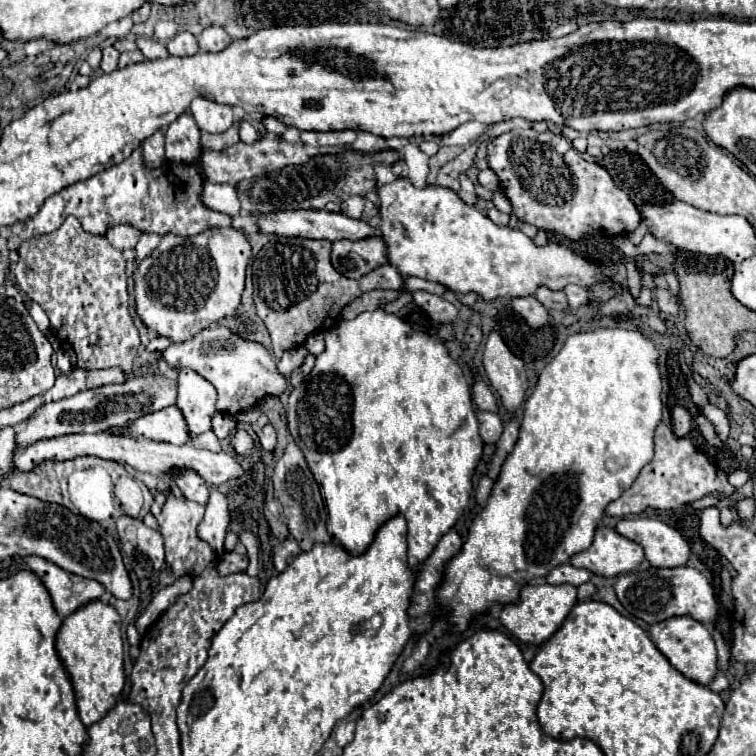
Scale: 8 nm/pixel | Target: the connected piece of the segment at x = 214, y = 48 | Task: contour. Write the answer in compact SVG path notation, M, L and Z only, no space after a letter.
M210 26L210 28L206 28L206 30L198 36L200 52L220 52L220 50L224 50L230 42L232 42L232 38L230 38L230 36L226 34L226 30L220 28L220 26Z

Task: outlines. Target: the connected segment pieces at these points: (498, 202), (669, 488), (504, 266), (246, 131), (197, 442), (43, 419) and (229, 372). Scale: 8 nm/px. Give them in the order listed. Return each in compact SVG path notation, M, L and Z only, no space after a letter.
M494 192L494 198L492 198L492 202L494 202L494 206L496 206L500 212L508 214L508 216L512 218L512 222L514 222L514 212L512 212L512 206L510 206L508 198L506 198L502 192Z
M658 424L654 436L654 458L642 468L636 482L614 502L606 506L606 514L614 518L628 518L646 512L646 508L656 510L678 510L706 494L718 498L730 496L734 488L728 484L728 474L714 466L706 454L698 452L688 438L678 438L670 426Z
M398 178L392 184L384 184L378 188L380 196L380 234L386 244L388 252L388 264L392 264L402 278L418 276L430 282L440 282L448 286L452 292L466 294L476 292L484 300L492 300L498 296L504 298L518 298L518 296L530 296L538 284L546 284L548 288L562 290L566 284L578 284L578 286L592 286L594 282L602 280L602 266L592 264L590 260L578 256L566 246L548 242L544 248L538 248L526 234L520 230L510 230L508 226L496 226L486 214L482 214L478 208L468 206L462 202L456 192L440 186L426 186L424 190L418 190L410 184L408 178Z
M242 122L242 124L240 124L240 140L242 140L242 142L254 144L254 142L260 140L260 138L262 138L262 134L260 134L254 126L250 126L248 122Z
M208 430L208 432L204 432L204 434L200 434L198 438L194 438L192 440L192 444L196 446L196 448L204 448L204 450L210 450L210 452L220 452L220 440L216 438L216 434L212 432L212 430Z
M158 374L132 378L126 384L108 384L100 388L82 390L70 398L48 402L36 408L36 412L28 418L26 428L16 432L16 448L26 448L38 440L56 438L64 434L80 434L80 432L96 434L116 426L124 426L126 422L136 420L138 416L172 406L174 400L176 400L176 382Z
M218 324L204 328L182 344L170 344L160 352L160 360L174 370L190 368L206 378L218 390L218 410L224 414L238 414L256 406L264 396L280 396L288 388L286 378L278 372L276 358L262 344L244 340L230 328Z

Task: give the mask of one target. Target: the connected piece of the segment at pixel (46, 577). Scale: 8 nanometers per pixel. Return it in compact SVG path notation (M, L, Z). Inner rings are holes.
M26 556L20 558L20 562L42 580L60 618L66 618L90 600L98 600L104 592L104 586L96 580L70 574L40 556Z

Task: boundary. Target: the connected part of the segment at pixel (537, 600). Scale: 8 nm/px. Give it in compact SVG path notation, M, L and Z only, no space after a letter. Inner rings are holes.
M526 584L520 592L520 604L508 604L502 608L500 622L506 626L506 630L516 636L524 644L542 644L546 642L566 620L570 614L570 608L576 604L576 588L572 584Z

